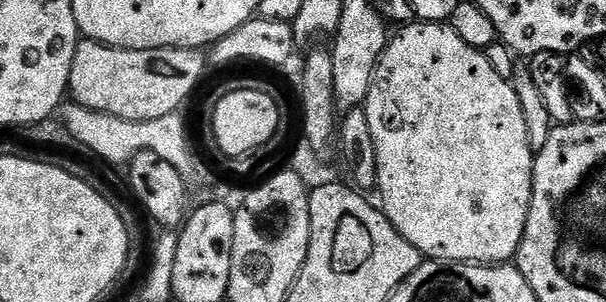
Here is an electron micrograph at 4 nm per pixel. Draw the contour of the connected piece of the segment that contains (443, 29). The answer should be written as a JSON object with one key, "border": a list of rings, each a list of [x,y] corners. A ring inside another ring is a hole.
{"border":[[[409,22],[402,32],[394,31],[385,46],[385,53],[377,64],[369,97],[363,105],[367,114],[367,126],[371,126],[371,138],[375,142],[377,155],[377,187],[381,192],[379,207],[385,216],[421,252],[422,257],[442,262],[464,262],[467,264],[503,264],[516,257],[523,242],[523,230],[527,226],[527,214],[533,193],[533,147],[527,142],[527,122],[523,122],[523,106],[515,94],[510,81],[499,78],[487,62],[484,51],[467,46],[459,34],[445,22]]]}

